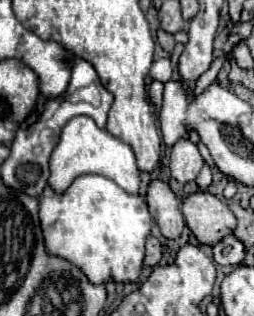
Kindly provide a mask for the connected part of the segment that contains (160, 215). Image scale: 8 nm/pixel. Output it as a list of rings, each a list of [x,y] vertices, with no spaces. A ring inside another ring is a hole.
[[[152,179],[146,191],[146,203],[160,231],[168,239],[176,239],[184,229],[184,215],[180,211],[180,201],[170,189],[170,185],[162,179]]]

